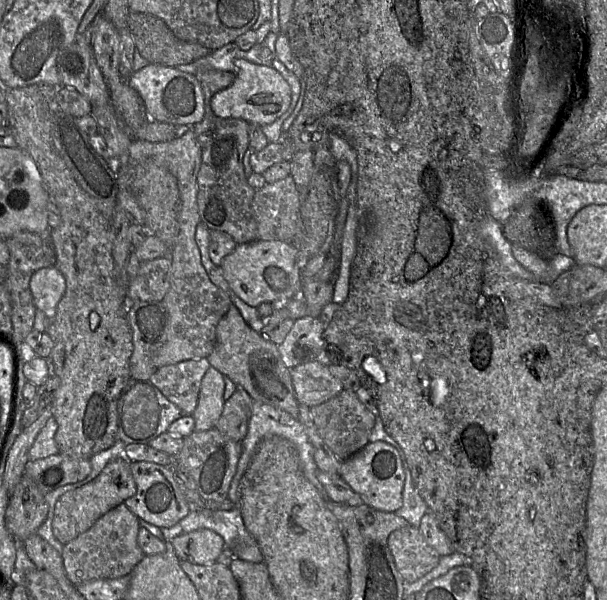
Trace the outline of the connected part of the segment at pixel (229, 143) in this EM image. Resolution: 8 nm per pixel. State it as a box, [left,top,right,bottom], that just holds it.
[192,69,258,244]

